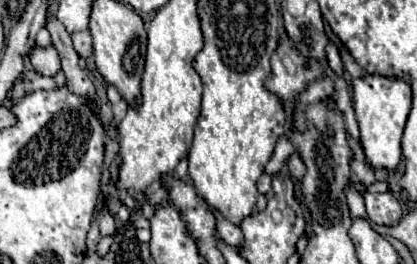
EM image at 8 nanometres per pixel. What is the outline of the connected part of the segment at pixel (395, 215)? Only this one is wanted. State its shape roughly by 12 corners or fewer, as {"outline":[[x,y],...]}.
{"outline":[[365,193],[367,215],[377,225],[401,219],[399,201],[387,193]]}

